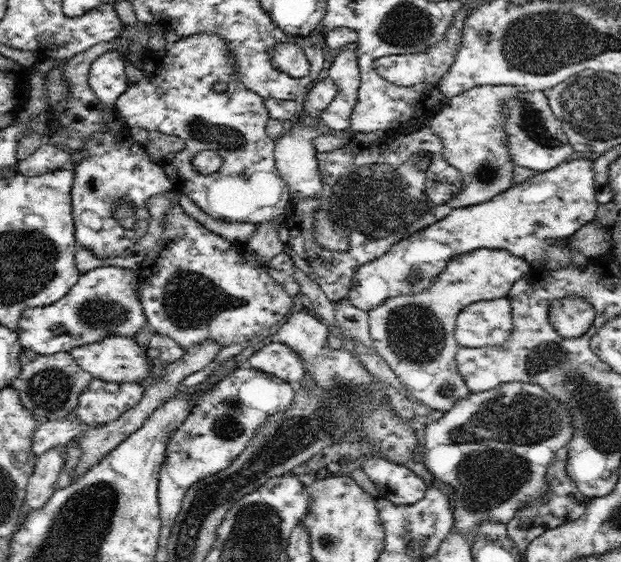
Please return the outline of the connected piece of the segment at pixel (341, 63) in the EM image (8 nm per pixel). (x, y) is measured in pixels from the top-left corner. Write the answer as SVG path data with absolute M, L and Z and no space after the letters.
M342 48L335 56L327 74L338 85L338 95L321 112L320 120L331 130L346 131L350 126L350 117L356 102L358 102L361 85L361 72L354 48Z

